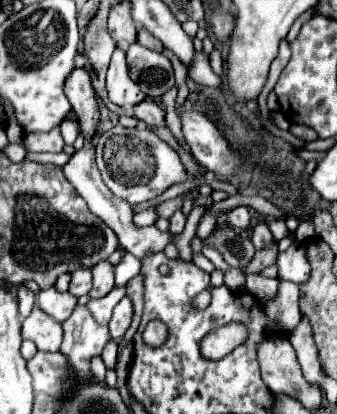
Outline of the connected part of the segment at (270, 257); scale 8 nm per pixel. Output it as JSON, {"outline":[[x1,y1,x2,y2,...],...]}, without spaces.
{"outline":[[272,240,272,246,257,251,254,260,246,268,241,268,241,270,244,275,247,275,249,272,260,273,266,266,276,262,276,256,278,256,278,240]]}

